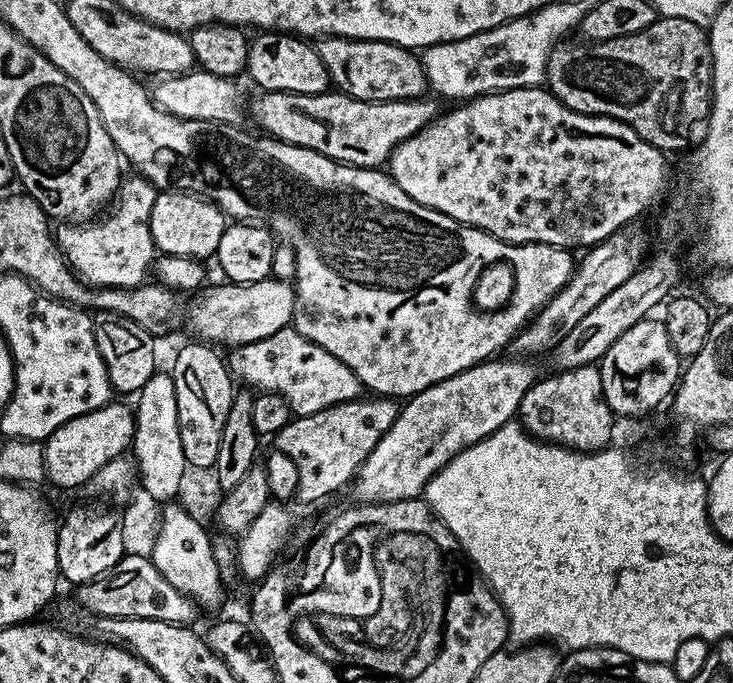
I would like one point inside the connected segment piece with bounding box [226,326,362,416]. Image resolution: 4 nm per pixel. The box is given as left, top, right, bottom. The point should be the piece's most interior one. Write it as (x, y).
(287, 363)

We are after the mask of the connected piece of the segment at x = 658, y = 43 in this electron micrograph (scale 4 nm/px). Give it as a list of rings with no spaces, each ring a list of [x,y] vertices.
[[[660,16],[656,19],[654,23],[650,26],[646,26],[646,30],[638,30],[638,34],[634,34],[633,36],[623,36],[622,38],[610,38],[609,40],[594,40],[591,42],[579,42],[580,44],[564,44],[568,42],[560,42],[553,47],[552,53],[550,54],[550,58],[548,59],[548,75],[546,77],[547,87],[550,89],[552,95],[557,96],[564,105],[566,105],[570,110],[574,110],[575,112],[581,112],[582,114],[586,114],[587,116],[609,116],[610,118],[614,118],[615,120],[620,120],[624,124],[630,124],[632,129],[637,132],[640,137],[642,137],[646,142],[650,142],[655,146],[655,148],[659,148],[661,152],[665,154],[671,154],[671,152],[680,152],[683,148],[691,149],[693,147],[694,141],[703,133],[707,121],[708,113],[712,110],[712,47],[710,46],[710,42],[708,41],[708,32],[702,26],[695,25],[694,22],[686,21],[685,18],[676,18],[676,17],[668,17],[668,16]]]

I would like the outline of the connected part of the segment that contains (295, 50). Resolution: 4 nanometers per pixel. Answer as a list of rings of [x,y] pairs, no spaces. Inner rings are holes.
[[[264,30],[259,33],[257,40],[253,39],[248,46],[248,66],[246,69],[247,75],[252,75],[252,80],[257,84],[257,89],[266,92],[293,92],[294,94],[322,94],[329,91],[330,81],[328,78],[328,71],[326,66],[322,64],[322,58],[318,58],[315,47],[307,39],[301,38],[295,34],[281,34],[275,30]]]

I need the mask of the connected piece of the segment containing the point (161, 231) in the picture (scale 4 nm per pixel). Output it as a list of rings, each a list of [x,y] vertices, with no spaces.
[[[191,190],[176,191],[157,191],[154,210],[150,210],[150,232],[157,249],[163,254],[182,254],[195,260],[207,261],[215,257],[226,227],[226,213]]]

